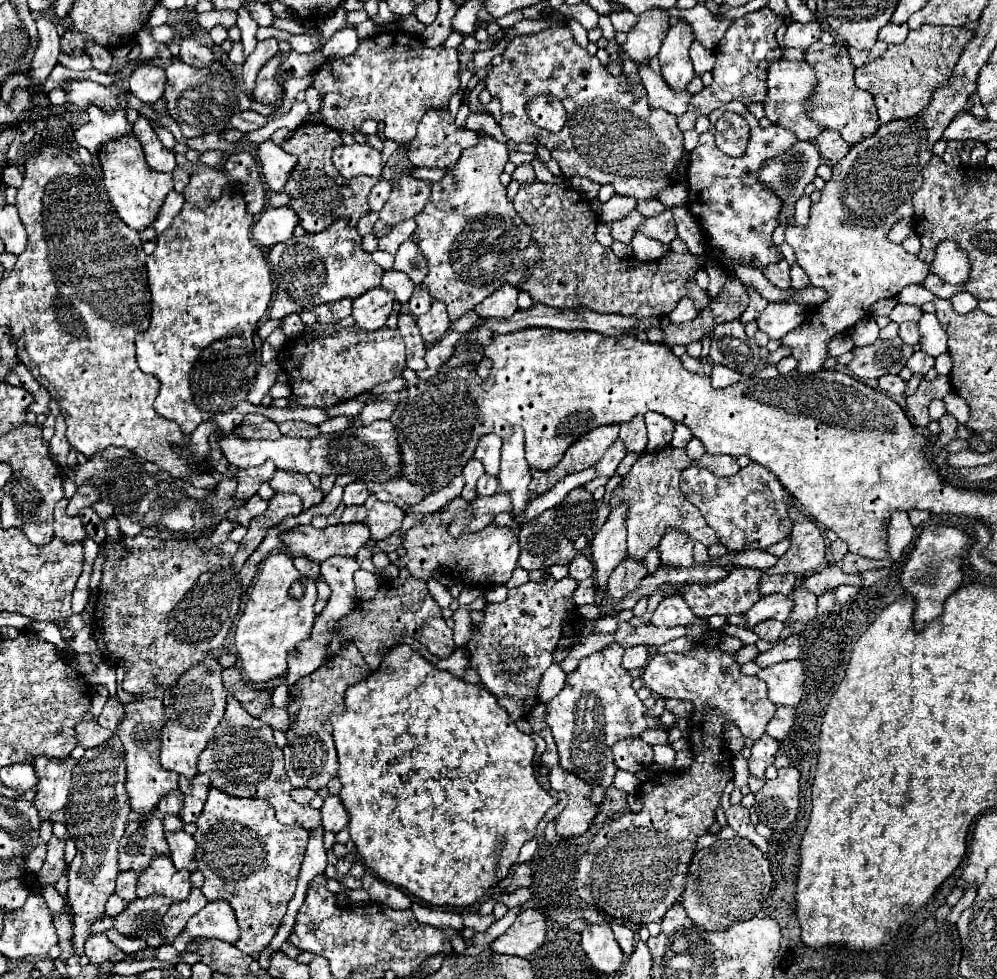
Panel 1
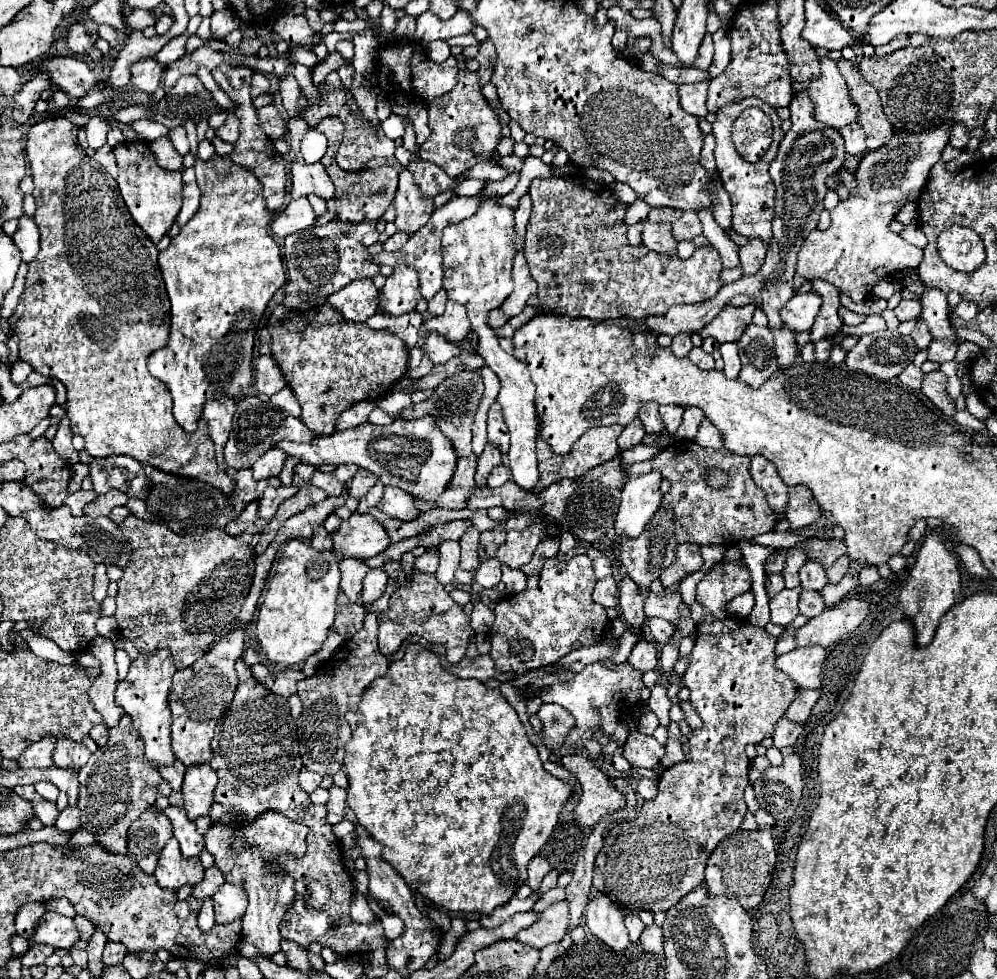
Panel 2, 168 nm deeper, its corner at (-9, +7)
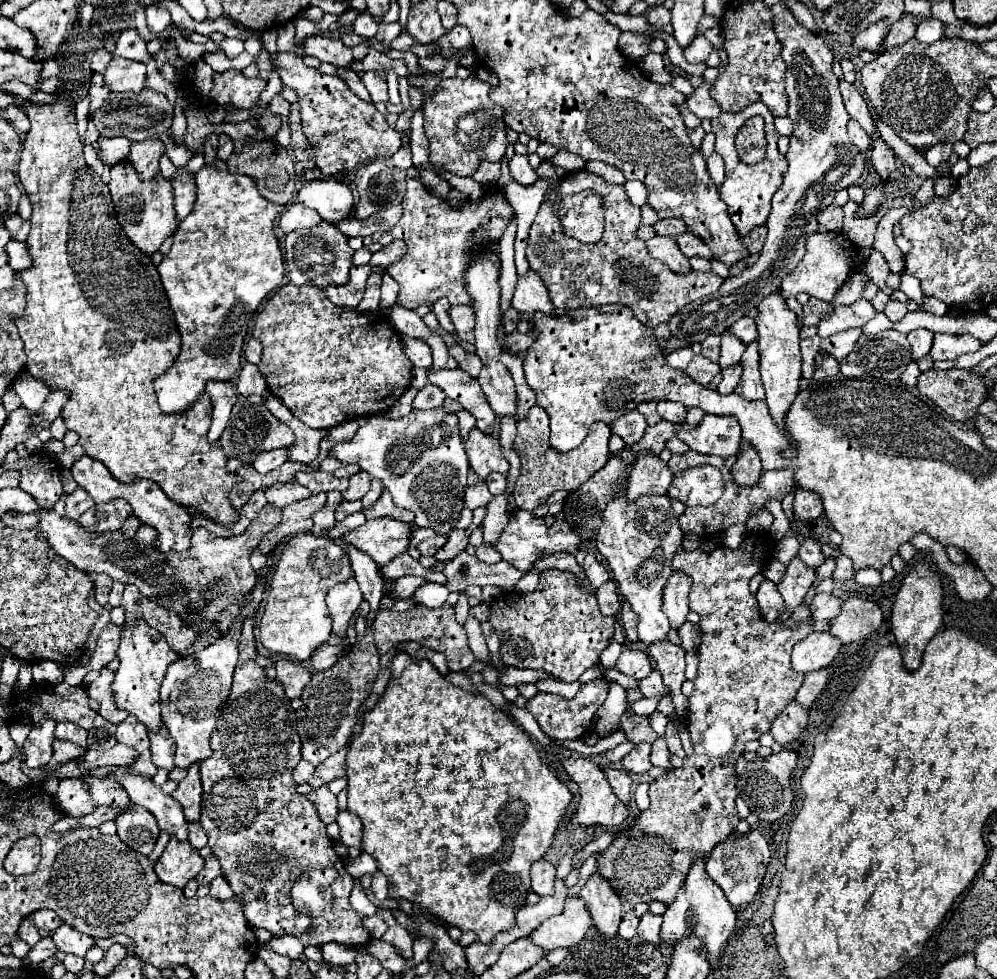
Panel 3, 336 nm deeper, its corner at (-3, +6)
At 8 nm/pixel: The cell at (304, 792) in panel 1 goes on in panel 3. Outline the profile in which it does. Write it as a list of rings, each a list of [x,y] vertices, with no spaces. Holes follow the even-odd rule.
[[[301,760],[301,762],[297,764],[297,768],[293,770],[293,780],[295,780],[295,784],[305,784],[305,782],[311,778],[313,772],[315,772],[315,768],[313,768],[307,760]]]

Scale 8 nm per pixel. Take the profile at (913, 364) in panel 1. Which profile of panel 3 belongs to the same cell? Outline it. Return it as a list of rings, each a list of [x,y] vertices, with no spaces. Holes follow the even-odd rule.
[[[935,334],[933,340],[933,348],[929,352],[929,356],[933,360],[953,360],[959,354],[967,354],[967,352],[975,352],[981,348],[981,340],[969,336],[969,334],[961,334],[961,336],[953,336],[953,334]]]

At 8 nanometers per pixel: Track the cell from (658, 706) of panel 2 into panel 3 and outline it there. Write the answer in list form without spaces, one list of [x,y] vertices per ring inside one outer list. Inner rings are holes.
[[[657,670],[651,672],[651,676],[643,678],[641,684],[639,684],[639,690],[643,692],[645,698],[653,698],[653,696],[659,696],[665,692],[665,684],[661,680],[661,674]]]

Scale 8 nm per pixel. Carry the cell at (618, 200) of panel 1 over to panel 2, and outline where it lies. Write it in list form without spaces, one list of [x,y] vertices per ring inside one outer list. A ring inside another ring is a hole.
[[[637,199],[635,203],[631,203],[629,215],[627,215],[627,225],[635,225],[635,223],[643,221],[649,215],[649,211],[651,211],[651,207],[643,199]]]

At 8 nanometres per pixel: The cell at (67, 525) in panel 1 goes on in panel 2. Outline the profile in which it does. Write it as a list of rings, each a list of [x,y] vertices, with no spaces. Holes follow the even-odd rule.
[[[77,491],[77,493],[71,493],[67,499],[65,499],[65,505],[69,505],[71,513],[75,517],[81,517],[83,515],[83,507],[93,501],[97,497],[95,491]]]

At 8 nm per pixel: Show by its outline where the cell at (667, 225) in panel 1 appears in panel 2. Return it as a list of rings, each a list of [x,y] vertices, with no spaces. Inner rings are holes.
[[[685,211],[683,217],[673,223],[673,237],[677,241],[693,241],[693,237],[697,235],[703,235],[699,217],[695,211]]]

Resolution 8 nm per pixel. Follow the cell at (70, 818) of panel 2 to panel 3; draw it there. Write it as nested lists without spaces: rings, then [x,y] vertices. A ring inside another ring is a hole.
[[[61,780],[53,798],[65,816],[83,816],[95,810],[83,780]]]

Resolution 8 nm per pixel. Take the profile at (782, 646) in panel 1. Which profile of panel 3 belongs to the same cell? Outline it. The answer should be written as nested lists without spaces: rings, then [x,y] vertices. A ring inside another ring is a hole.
[[[847,598],[841,604],[839,616],[829,620],[829,634],[839,638],[841,644],[849,644],[877,630],[881,622],[883,612],[875,602],[863,598]]]

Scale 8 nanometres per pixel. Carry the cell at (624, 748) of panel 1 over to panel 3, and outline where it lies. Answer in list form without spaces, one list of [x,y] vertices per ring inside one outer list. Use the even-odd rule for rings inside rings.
[[[635,744],[635,748],[621,760],[621,766],[627,770],[627,772],[635,772],[635,774],[643,774],[647,772],[653,764],[649,760],[651,756],[651,744]]]

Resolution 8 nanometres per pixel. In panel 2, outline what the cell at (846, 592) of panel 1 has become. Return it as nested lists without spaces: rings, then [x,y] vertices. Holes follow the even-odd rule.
[[[863,567],[861,573],[859,573],[859,583],[861,583],[861,585],[871,585],[871,583],[875,583],[877,579],[881,579],[877,567]]]

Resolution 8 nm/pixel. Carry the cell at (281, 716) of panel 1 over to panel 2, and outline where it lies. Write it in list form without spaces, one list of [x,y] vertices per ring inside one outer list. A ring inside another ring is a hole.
[[[283,669],[283,671],[277,673],[277,679],[275,679],[271,691],[275,695],[281,695],[281,697],[287,699],[287,697],[291,697],[297,691],[295,683],[301,681],[301,679],[305,679],[303,671],[299,671],[299,669]]]

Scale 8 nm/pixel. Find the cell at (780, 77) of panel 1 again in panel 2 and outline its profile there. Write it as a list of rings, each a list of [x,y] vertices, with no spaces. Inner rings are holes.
[[[821,57],[821,79],[817,79],[809,91],[813,91],[813,103],[817,103],[817,121],[841,129],[857,119],[857,107],[833,59]]]

